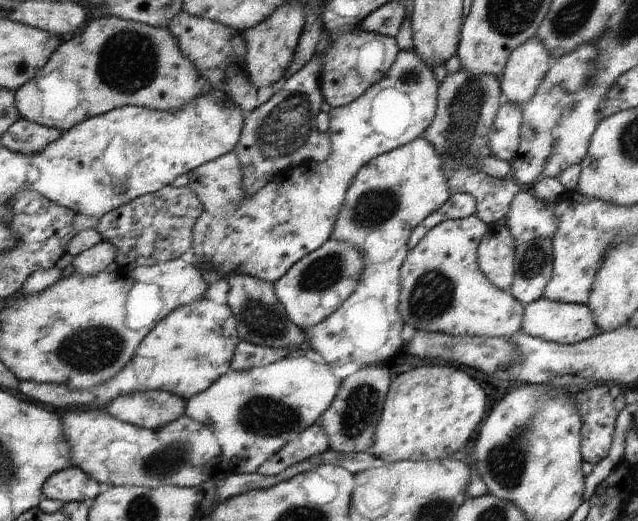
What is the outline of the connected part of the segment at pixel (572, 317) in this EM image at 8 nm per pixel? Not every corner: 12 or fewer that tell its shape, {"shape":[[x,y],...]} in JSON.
{"shape":[[587,304],[525,306],[521,330],[569,345],[602,332]]}

